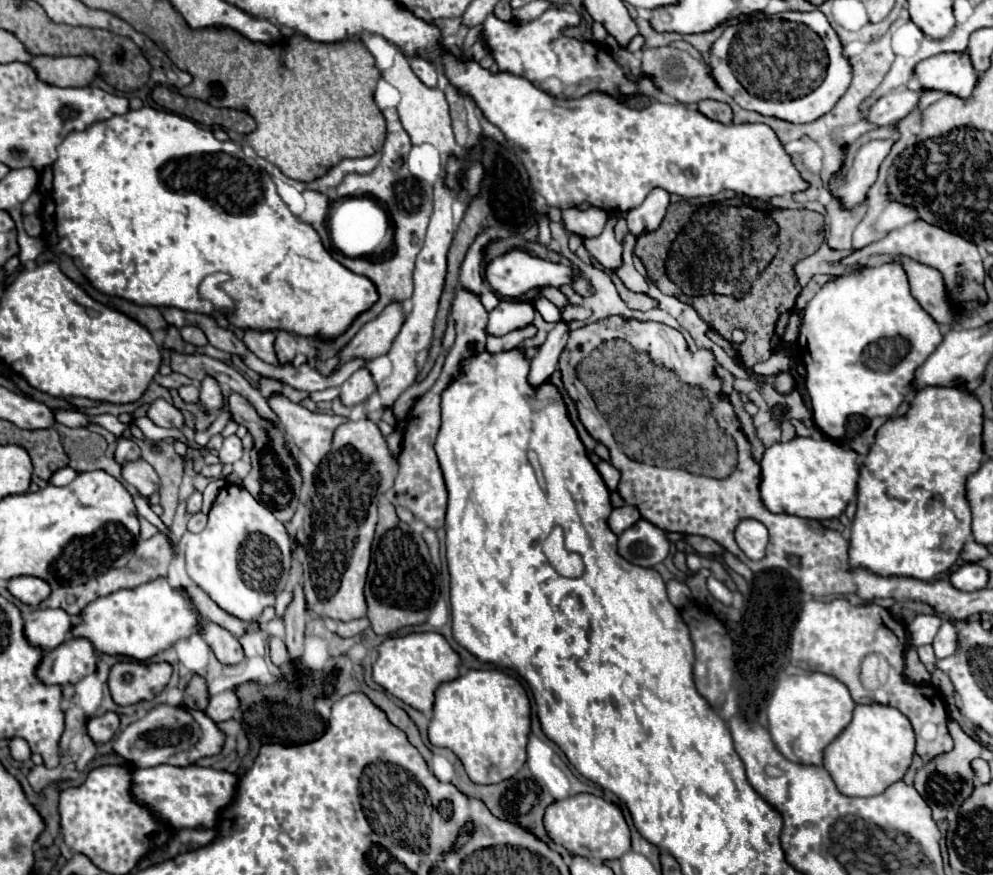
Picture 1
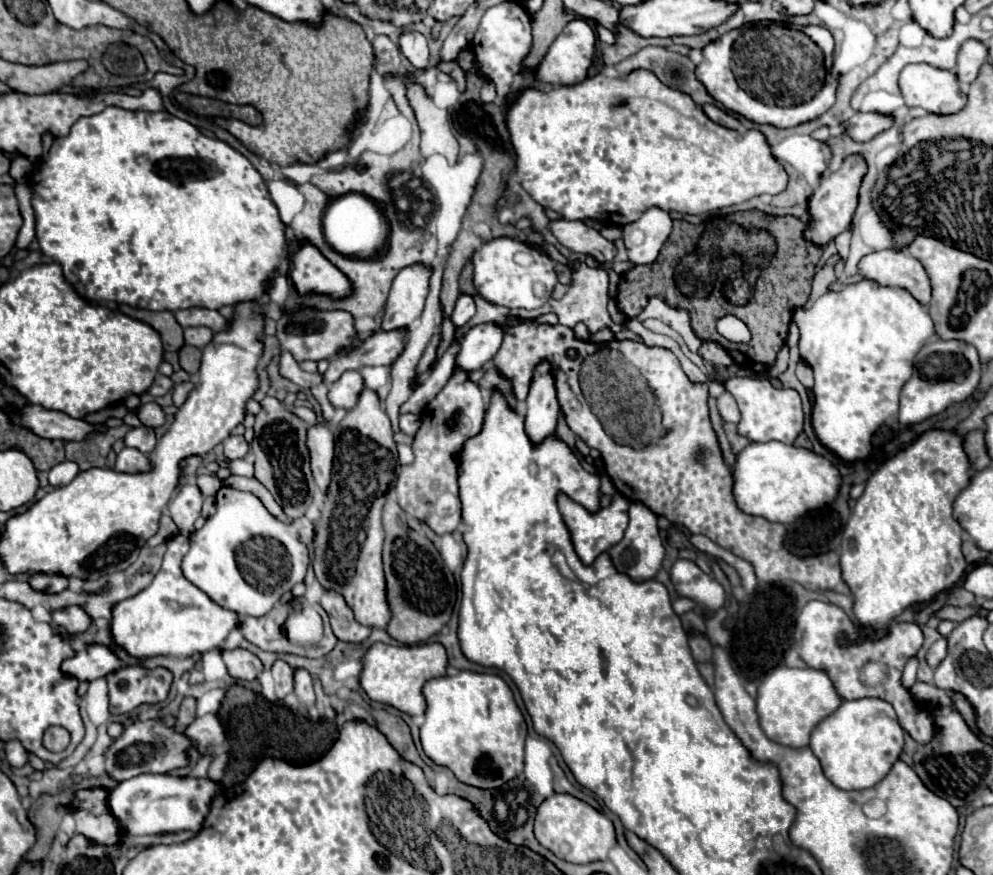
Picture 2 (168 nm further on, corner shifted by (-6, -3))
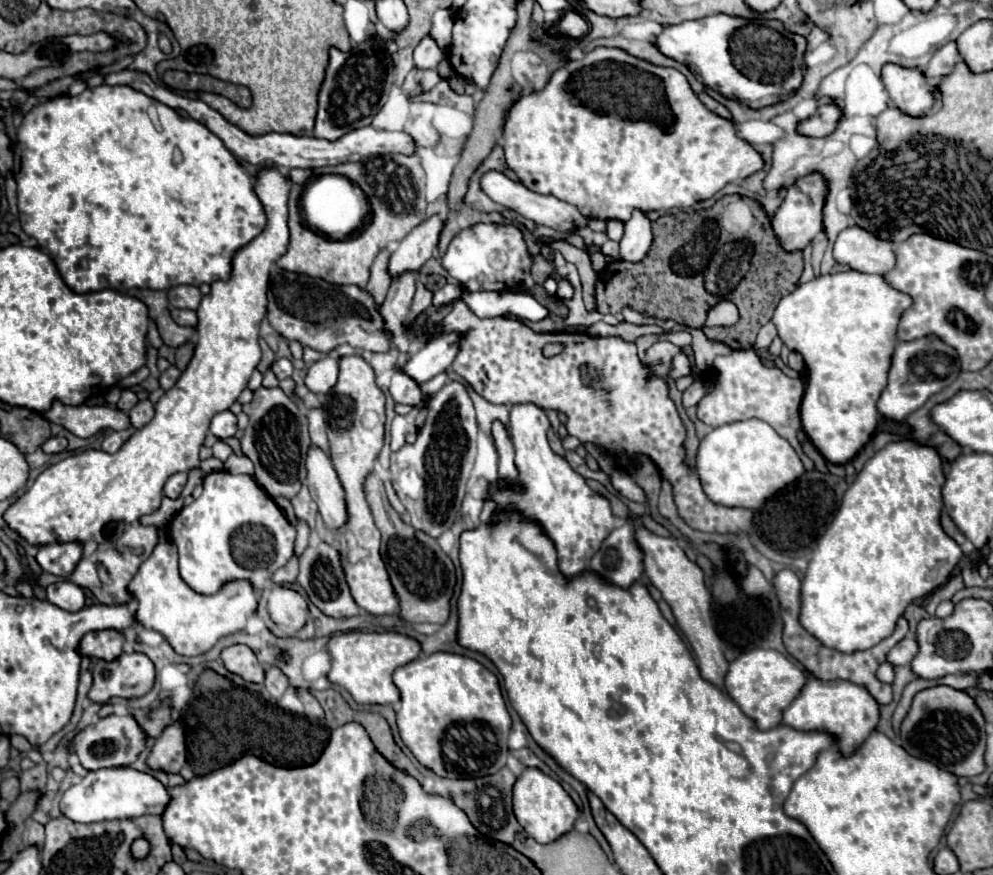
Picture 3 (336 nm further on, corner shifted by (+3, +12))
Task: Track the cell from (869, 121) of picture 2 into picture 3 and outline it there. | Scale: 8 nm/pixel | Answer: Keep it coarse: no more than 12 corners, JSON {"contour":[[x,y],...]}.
{"contour":[[821,105],[815,115],[797,123],[805,137],[825,137],[841,117],[837,105]]}

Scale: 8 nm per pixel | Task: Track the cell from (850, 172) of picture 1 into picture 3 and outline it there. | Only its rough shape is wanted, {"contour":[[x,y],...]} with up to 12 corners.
{"contour":[[811,173],[787,189],[771,217],[785,251],[823,229],[827,185]]}

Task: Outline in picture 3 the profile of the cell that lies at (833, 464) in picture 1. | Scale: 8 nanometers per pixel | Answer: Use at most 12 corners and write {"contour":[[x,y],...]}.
{"contour":[[761,421],[715,427],[697,447],[709,501],[759,509],[805,473]]}

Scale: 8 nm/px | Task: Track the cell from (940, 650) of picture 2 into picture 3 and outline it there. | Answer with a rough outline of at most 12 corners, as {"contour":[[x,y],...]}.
{"contour":[[911,637],[899,641],[889,653],[893,667],[907,665],[917,653],[917,641]]}

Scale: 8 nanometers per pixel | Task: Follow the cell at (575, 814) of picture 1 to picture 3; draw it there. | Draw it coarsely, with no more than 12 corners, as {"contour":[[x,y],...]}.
{"contour":[[533,767],[517,775],[513,813],[539,843],[579,817],[555,779]]}

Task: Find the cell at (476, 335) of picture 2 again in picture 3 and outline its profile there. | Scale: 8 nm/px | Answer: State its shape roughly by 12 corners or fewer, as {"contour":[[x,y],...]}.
{"contour":[[447,333],[409,355],[397,369],[417,385],[449,369],[457,335]]}

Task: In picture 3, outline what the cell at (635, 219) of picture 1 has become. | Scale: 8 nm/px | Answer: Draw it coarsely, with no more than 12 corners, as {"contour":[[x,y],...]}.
{"contour":[[635,211],[625,223],[619,259],[643,261],[651,247],[651,221]]}

